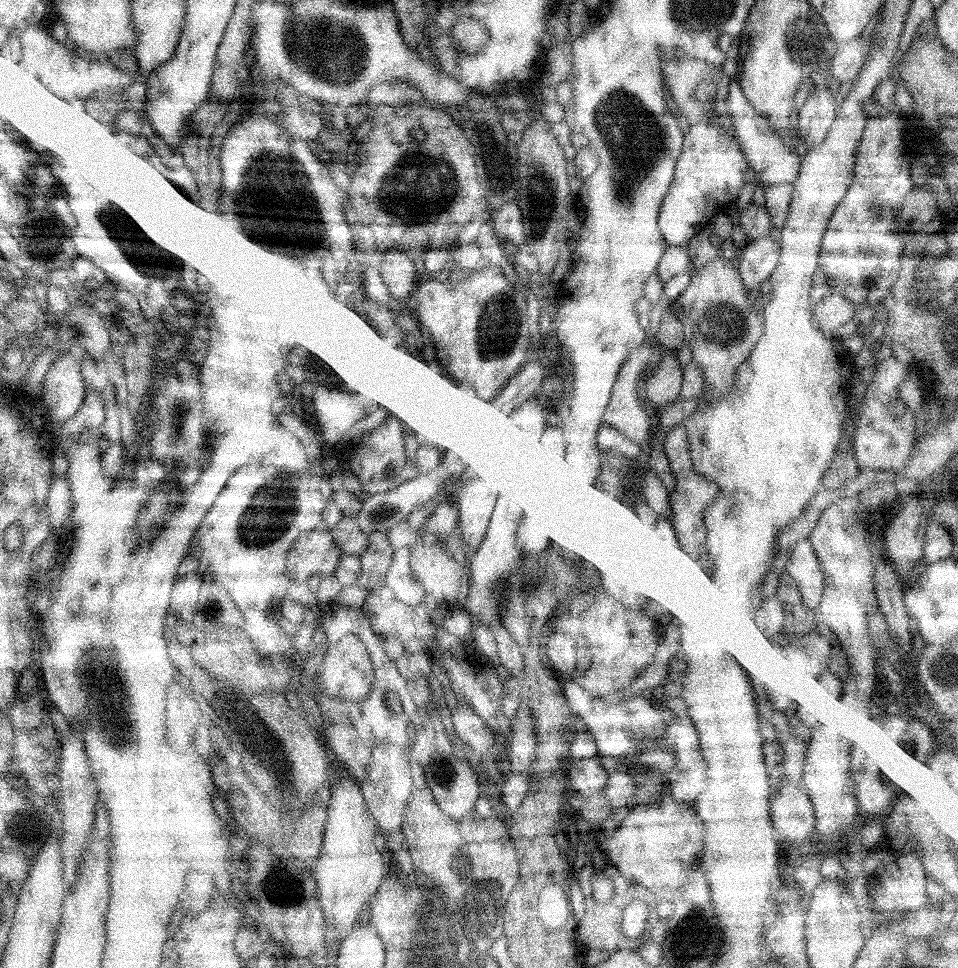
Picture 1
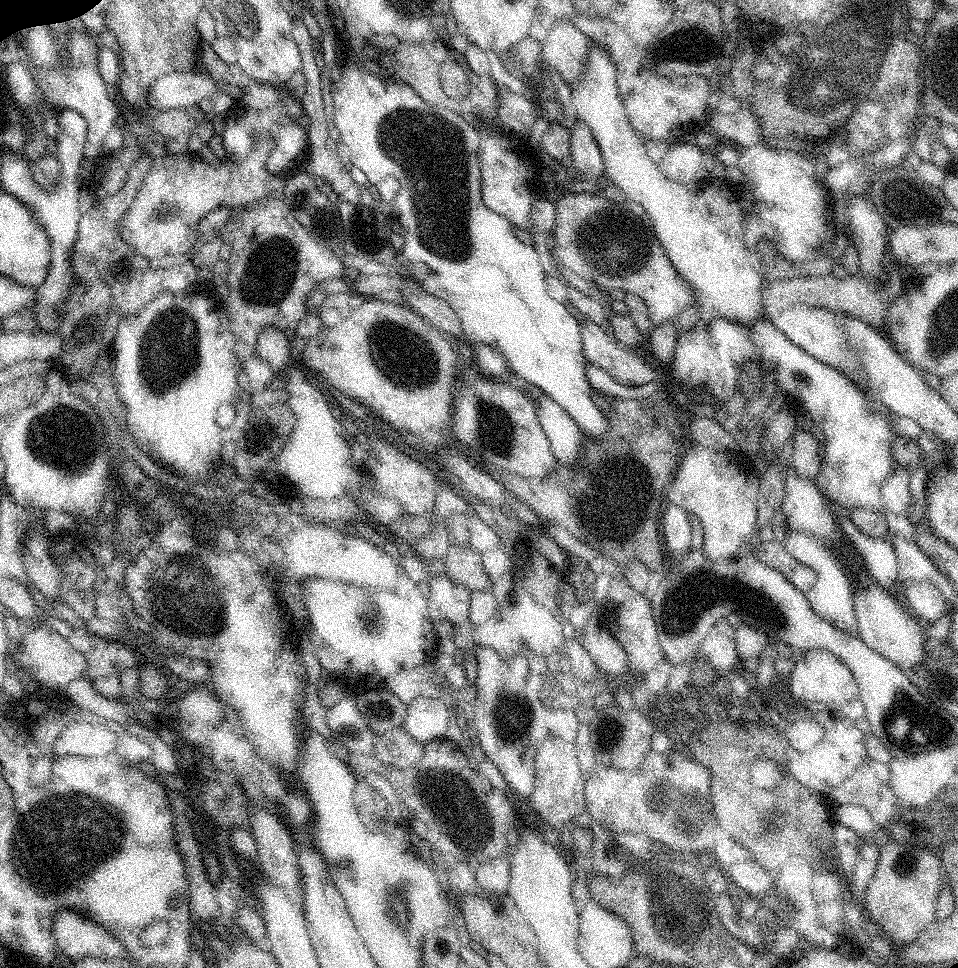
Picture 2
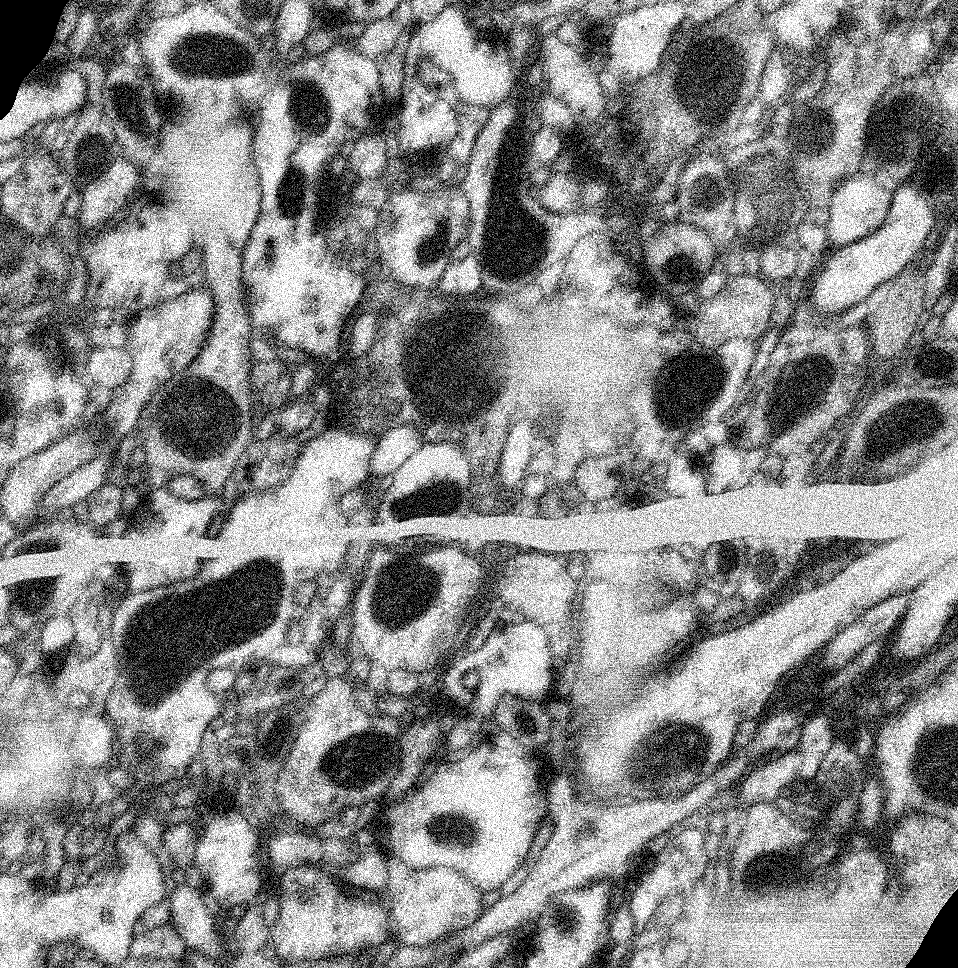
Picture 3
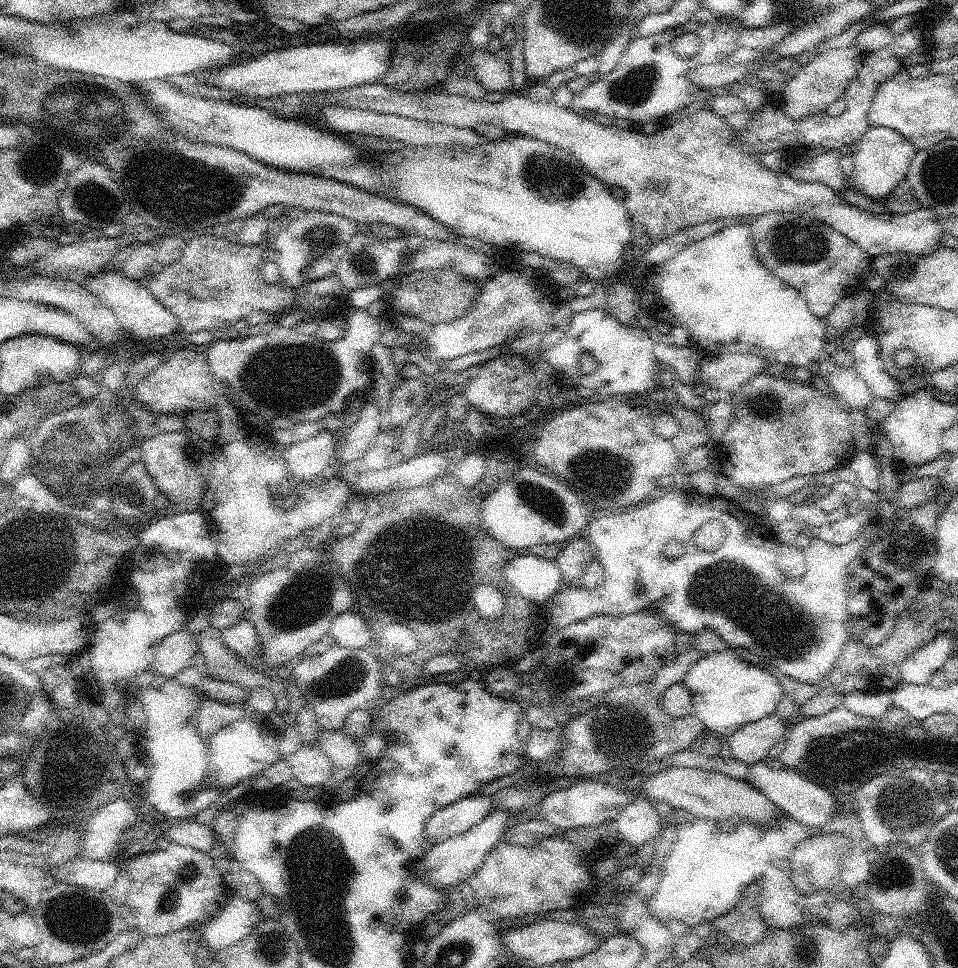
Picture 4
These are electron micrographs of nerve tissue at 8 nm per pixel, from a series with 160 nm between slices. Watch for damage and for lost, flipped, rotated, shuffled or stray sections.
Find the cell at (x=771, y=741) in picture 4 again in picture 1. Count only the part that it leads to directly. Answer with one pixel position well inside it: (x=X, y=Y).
(x=756, y=221)

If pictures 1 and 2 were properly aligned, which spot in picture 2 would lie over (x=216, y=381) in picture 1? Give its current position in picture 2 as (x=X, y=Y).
(x=199, y=549)

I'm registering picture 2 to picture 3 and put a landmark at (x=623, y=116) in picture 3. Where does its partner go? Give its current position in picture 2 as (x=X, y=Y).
(x=760, y=728)

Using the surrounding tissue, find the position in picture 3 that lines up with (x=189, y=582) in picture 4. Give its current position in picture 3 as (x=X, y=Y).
(x=592, y=185)

